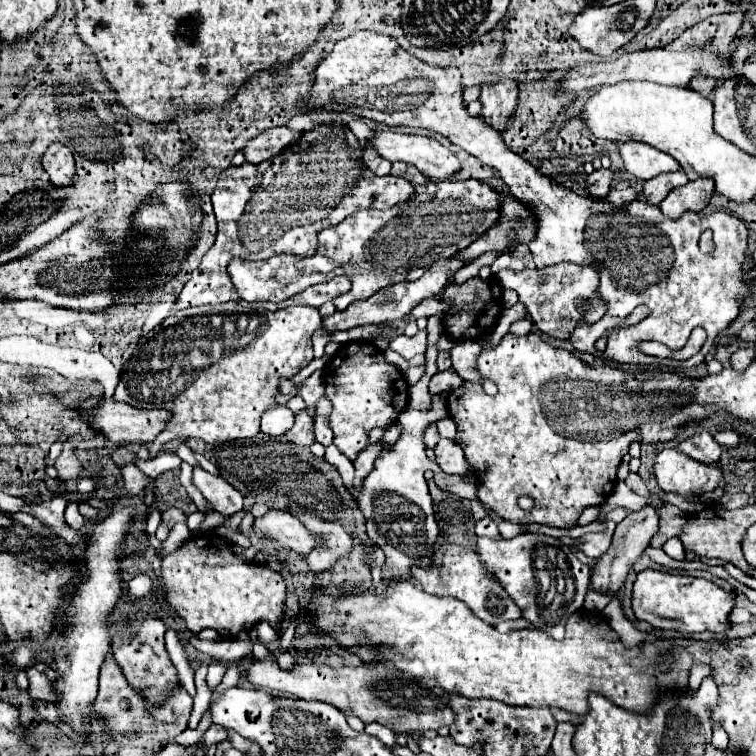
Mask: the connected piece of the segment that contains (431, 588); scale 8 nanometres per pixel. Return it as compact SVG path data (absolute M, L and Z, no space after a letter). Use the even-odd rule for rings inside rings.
M445 543L433 553L431 561L433 563L427 569L419 569L419 565L411 567L411 579L415 583L419 583L427 593L451 595L451 597L463 601L481 621L485 621L489 625L497 625L501 621L521 617L521 609L517 609L517 605L513 605L513 599L507 597L501 583L485 571L485 565L481 565L481 561L473 549Z

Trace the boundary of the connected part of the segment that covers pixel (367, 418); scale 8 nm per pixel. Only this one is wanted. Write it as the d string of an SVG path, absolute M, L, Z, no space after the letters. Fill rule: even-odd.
M369 341L345 343L329 359L323 369L325 395L333 403L329 415L329 427L333 431L333 443L351 461L369 445L369 433L375 427L385 427L397 419L407 405L409 385L405 375L383 359L383 351Z

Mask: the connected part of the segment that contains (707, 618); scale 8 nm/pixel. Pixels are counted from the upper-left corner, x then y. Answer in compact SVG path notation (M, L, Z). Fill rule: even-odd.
M641 571L633 585L633 613L637 619L651 623L657 629L673 629L695 635L701 631L725 633L731 627L729 613L735 601L731 593L707 579L671 575L663 571Z

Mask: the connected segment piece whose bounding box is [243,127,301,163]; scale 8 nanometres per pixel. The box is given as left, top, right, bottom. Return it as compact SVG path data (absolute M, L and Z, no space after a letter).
M273 127L273 129L263 131L255 139L251 139L245 145L243 153L249 163L261 163L265 159L279 155L285 147L295 143L299 139L299 135L301 135L301 131L291 131L287 127Z

